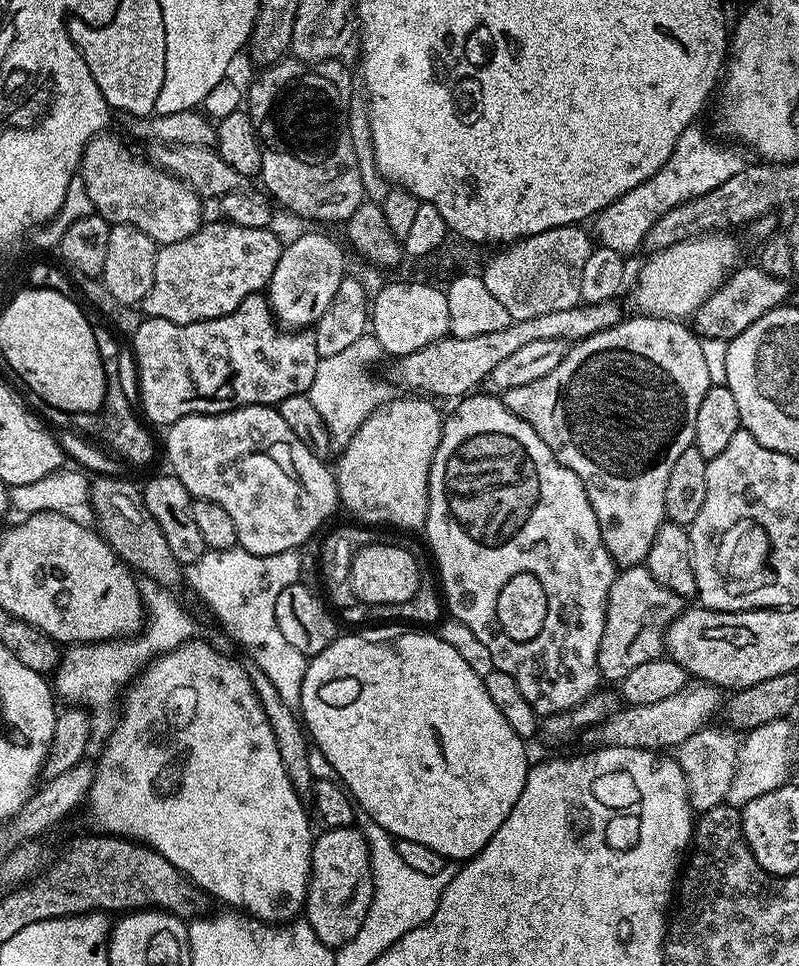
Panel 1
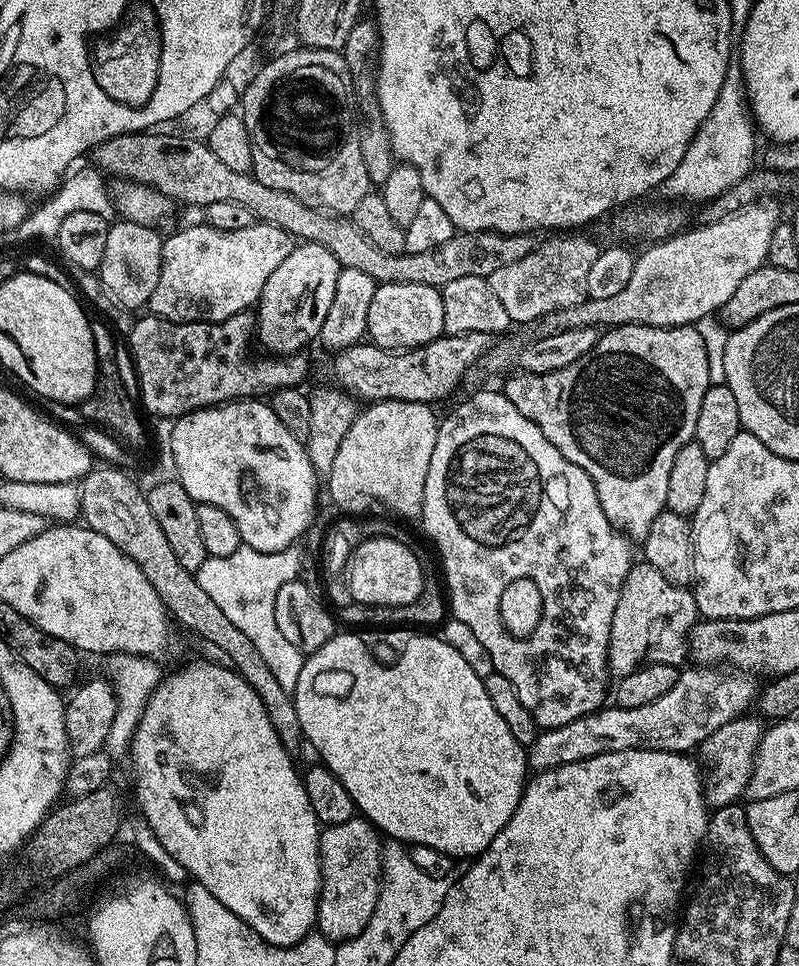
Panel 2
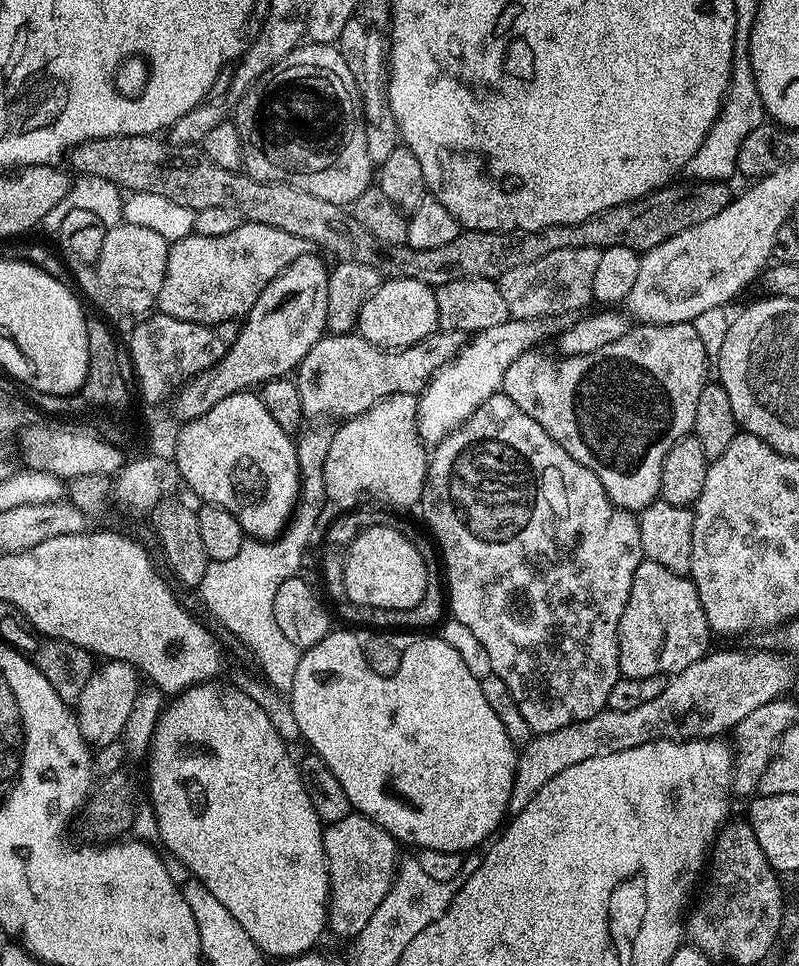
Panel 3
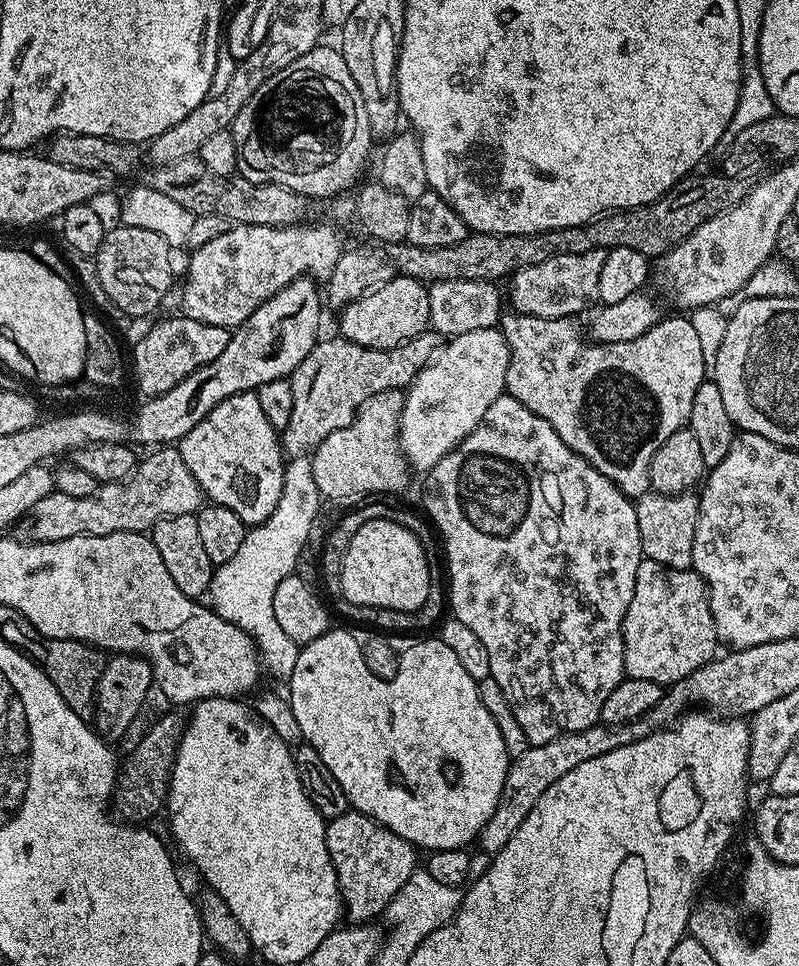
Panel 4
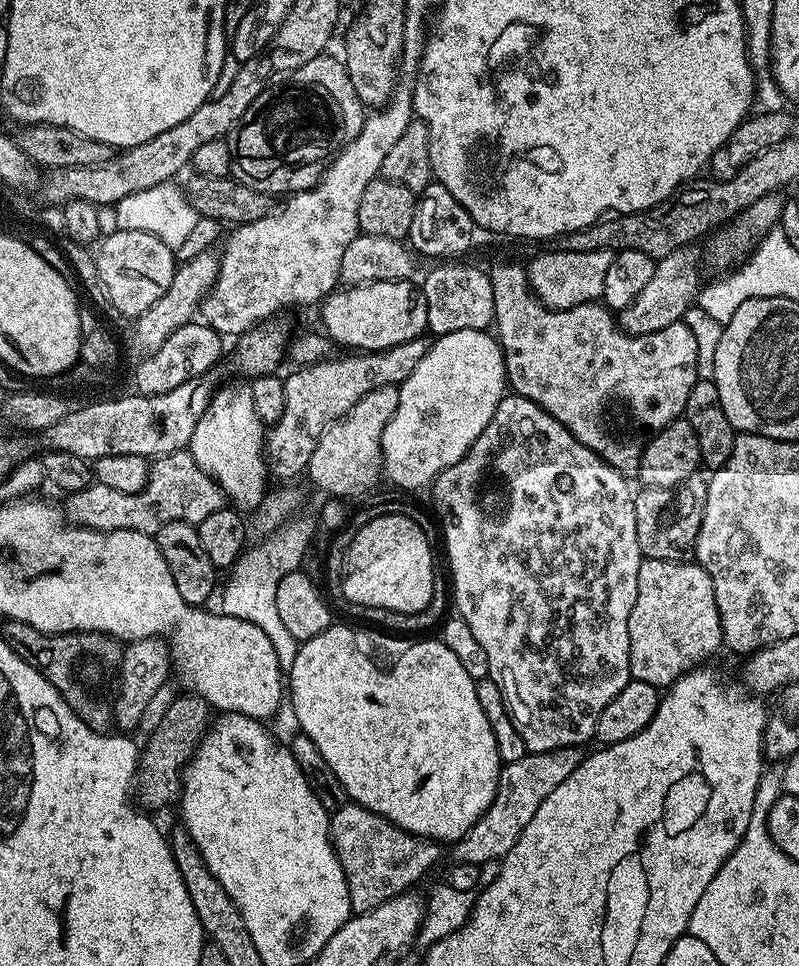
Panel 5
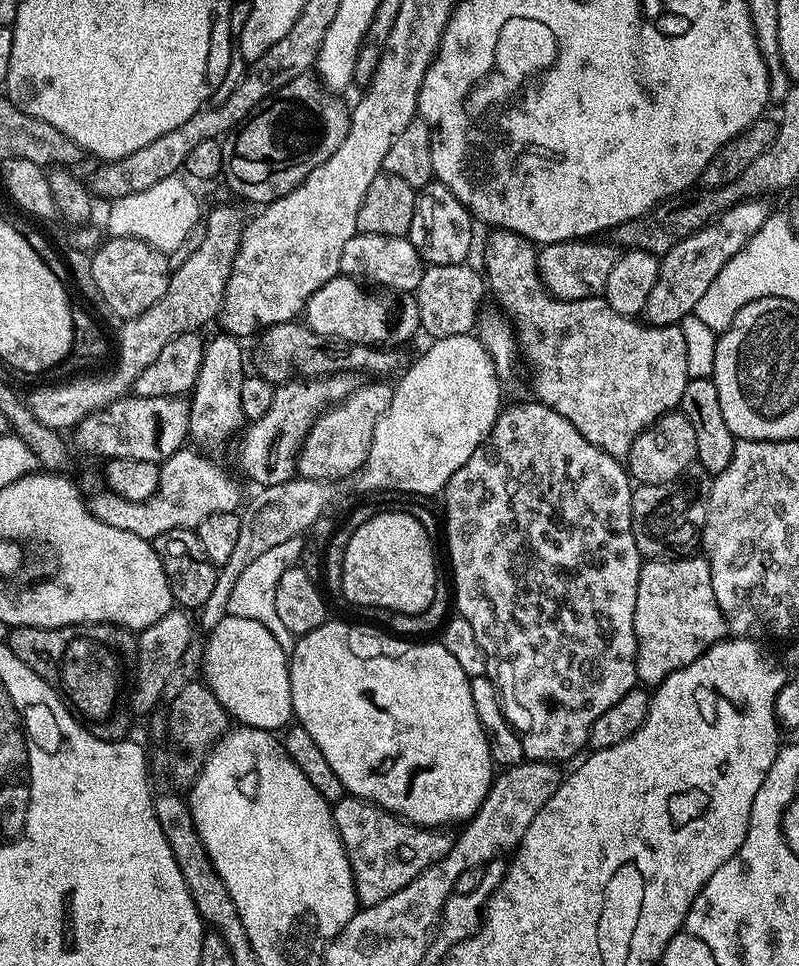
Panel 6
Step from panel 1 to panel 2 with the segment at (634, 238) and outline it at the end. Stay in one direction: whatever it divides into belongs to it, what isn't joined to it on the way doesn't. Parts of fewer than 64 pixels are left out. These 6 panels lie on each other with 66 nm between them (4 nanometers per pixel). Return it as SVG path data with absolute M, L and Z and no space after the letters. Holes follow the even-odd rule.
M733 58L728 62L722 90L718 90L718 98L706 122L698 126L698 134L694 134L690 146L686 146L686 154L682 162L678 162L678 170L674 170L674 174L663 182L662 192L668 195L665 197L672 202L709 202L718 199L724 191L730 190L753 171L756 136L758 132L750 115L750 101L744 91L744 69L739 59Z

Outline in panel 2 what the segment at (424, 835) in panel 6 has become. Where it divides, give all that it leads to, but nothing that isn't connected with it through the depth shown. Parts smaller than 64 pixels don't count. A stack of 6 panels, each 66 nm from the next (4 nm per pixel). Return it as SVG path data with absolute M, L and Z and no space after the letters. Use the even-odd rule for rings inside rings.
M363 818L329 824L320 834L320 897L315 931L339 946L362 934L380 893L382 836L376 825Z

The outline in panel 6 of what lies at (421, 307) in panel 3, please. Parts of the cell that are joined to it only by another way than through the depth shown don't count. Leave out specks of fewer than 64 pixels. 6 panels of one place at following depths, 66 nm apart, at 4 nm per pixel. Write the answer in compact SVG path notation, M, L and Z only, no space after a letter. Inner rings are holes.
M343 274L330 278L308 299L302 316L308 328L323 336L331 336L337 340L354 342L355 344L371 344L384 346L393 336L397 345L404 344L415 332L421 331L418 302L415 295L400 294L396 299L396 325L392 328L392 300L388 294L379 291L367 292L365 285L359 279ZM384 295L384 296L379 296ZM389 296L389 297L388 297ZM400 343L400 344L399 344Z

